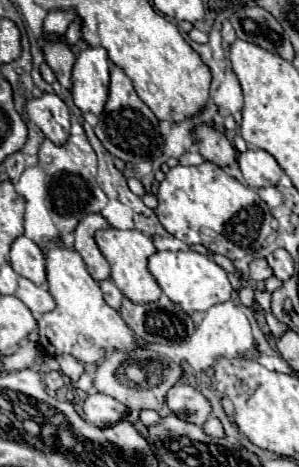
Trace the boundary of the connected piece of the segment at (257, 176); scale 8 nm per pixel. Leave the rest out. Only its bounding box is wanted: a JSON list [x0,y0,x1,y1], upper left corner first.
[238,150,282,190]

